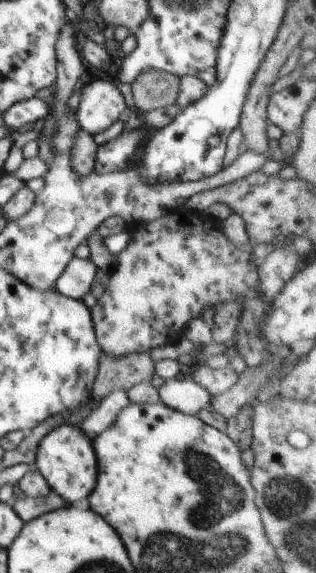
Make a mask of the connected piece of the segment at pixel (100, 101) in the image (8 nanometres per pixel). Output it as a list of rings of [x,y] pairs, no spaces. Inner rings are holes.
[[[86,78],[79,87],[81,97],[78,109],[75,113],[79,127],[95,135],[109,129],[115,121],[124,119],[127,110],[125,98],[122,92],[113,81],[107,79],[89,79]]]

